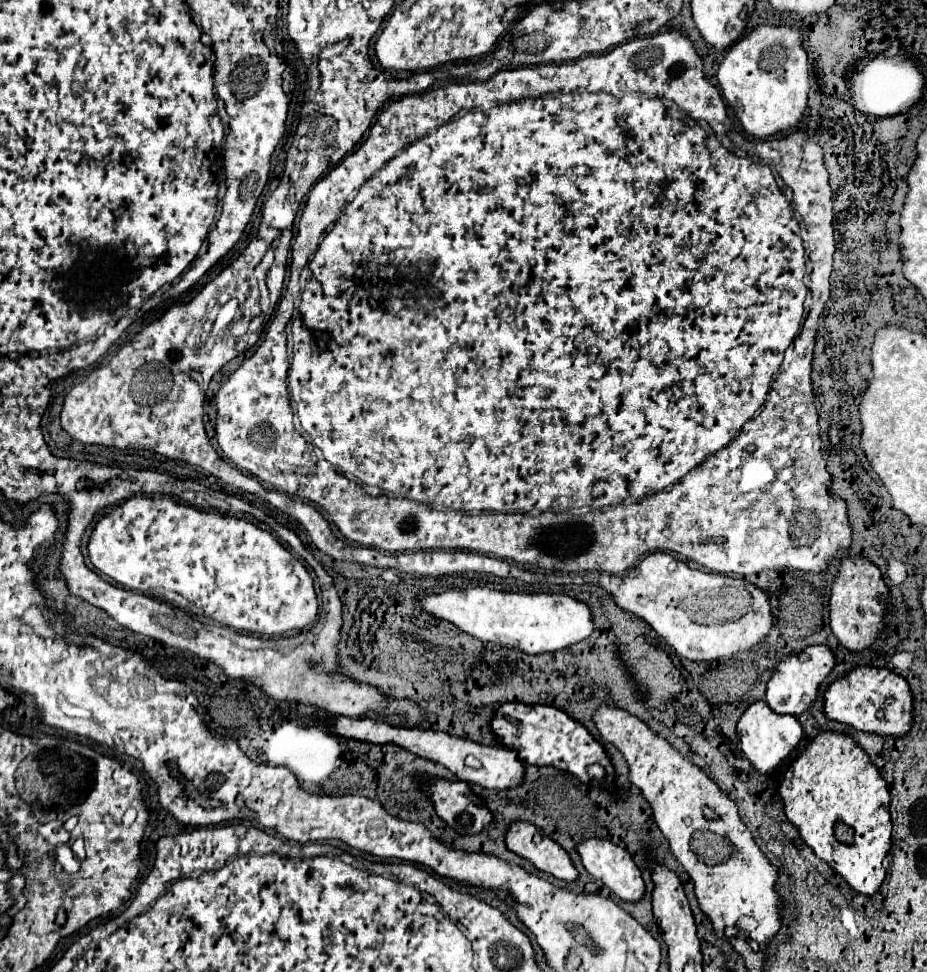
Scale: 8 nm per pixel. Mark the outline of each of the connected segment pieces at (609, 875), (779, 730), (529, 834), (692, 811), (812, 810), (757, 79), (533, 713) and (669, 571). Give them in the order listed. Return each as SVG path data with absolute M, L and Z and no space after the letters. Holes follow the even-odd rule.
M583 839L575 845L581 855L583 867L603 881L619 899L623 901L639 901L645 893L645 883L641 879L641 871L633 863L633 857L605 839Z
M755 701L739 717L737 735L745 757L757 767L757 771L769 773L791 755L791 751L797 747L797 743L803 737L803 729L793 715L777 715L767 707L765 701Z
M513 821L505 833L505 845L509 851L531 861L539 871L563 881L577 881L577 869L569 855L533 823Z
M601 705L593 713L593 723L603 741L613 743L625 757L629 765L629 781L639 787L653 811L657 827L669 841L673 855L689 873L695 885L699 909L709 917L715 935L723 937L727 927L739 925L751 941L757 945L767 945L781 927L781 899L775 893L777 869L755 845L751 831L739 819L737 805L721 793L715 781L711 781L701 767L687 761L639 717L633 717L619 707ZM693 831L711 831L727 839L733 845L729 861L715 867L701 863L689 847Z
M821 731L817 733L803 753L799 753L783 771L779 783L779 795L783 799L783 811L787 819L799 829L801 839L815 851L819 859L829 863L855 891L873 895L881 881L885 879L883 859L891 847L891 817L889 817L889 789L877 767L869 761L867 753L849 737L837 731ZM837 821L847 823L855 831L855 841L851 845L841 843L833 835L833 827Z
M757 25L725 51L717 69L717 81L745 133L765 139L793 127L807 107L809 93L807 53L801 31L785 25Z
M503 703L495 711L489 723L489 729L493 731L499 745L515 749L517 757L529 765L549 765L555 769L563 769L563 771L577 775L583 783L589 783L585 781L587 765L603 765L609 771L609 777L615 777L611 759L605 753L603 745L595 741L581 723L573 721L569 715L565 715L563 711L555 707Z
M651 553L623 575L589 573L587 581L603 587L619 609L643 619L677 655L691 661L733 657L763 641L773 627L765 591L745 579L691 569L669 553Z

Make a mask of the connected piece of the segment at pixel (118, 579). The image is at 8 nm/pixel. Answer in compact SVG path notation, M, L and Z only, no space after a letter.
M135 495L135 497L129 497L127 501L123 501L119 507L113 507L107 515L103 515L97 525L93 527L93 533L89 537L89 543L87 543L87 551L89 551L89 561L91 565L101 571L103 575L107 575L109 579L113 579L115 583L127 587L127 589L135 589L135 591L141 591L145 595L151 595L151 597L159 597L159 599L165 599L169 601L171 605L183 609L183 611L189 611L191 615L203 615L203 617L211 617L215 619L217 623L225 625L225 627L231 627L235 631L243 631L243 633L255 633L255 635L263 635L263 637L275 637L275 635L283 635L283 633L289 633L289 631L299 631L299 629L305 629L309 627L315 617L317 617L317 597L315 597L315 589L313 589L313 579L309 575L309 571L303 567L301 561L297 561L269 531L263 531L259 529L257 525L253 525L251 521L247 519L239 519L239 517L231 517L231 515L221 515L221 513L205 513L205 511L199 511L191 505L185 505L185 503L177 503L173 501L171 497L141 497L141 495Z

